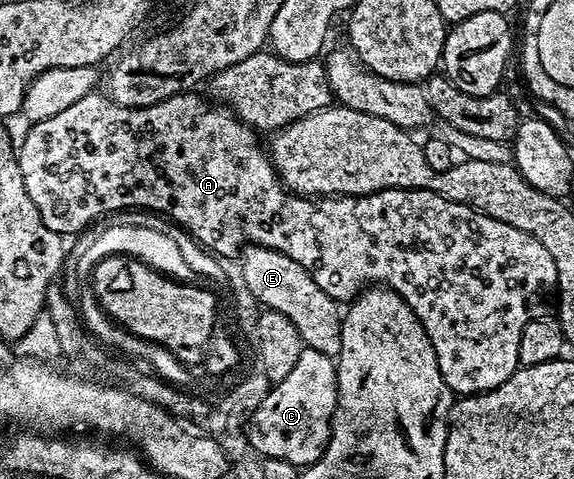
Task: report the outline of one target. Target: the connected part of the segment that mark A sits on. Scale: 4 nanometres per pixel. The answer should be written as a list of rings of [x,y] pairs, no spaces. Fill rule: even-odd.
[[[102,93],[89,94],[79,101],[69,106],[69,109],[64,109],[61,113],[57,113],[55,117],[49,117],[48,120],[43,120],[40,123],[32,123],[27,127],[27,136],[23,139],[23,144],[20,145],[19,151],[17,147],[17,158],[19,161],[19,168],[21,169],[21,181],[25,181],[25,189],[29,193],[29,201],[33,201],[33,205],[37,205],[37,209],[41,213],[41,221],[45,221],[45,225],[49,225],[49,229],[53,229],[59,235],[64,237],[70,237],[78,233],[82,227],[90,228],[94,224],[95,219],[100,215],[105,214],[107,211],[113,210],[125,210],[130,209],[146,209],[150,212],[166,213],[179,227],[184,229],[191,235],[192,238],[207,251],[214,253],[216,256],[221,255],[235,255],[238,256],[242,252],[243,248],[250,245],[253,247],[268,247],[273,249],[277,253],[285,253],[285,257],[289,257],[293,261],[297,261],[297,265],[301,265],[301,269],[305,269],[309,273],[309,277],[313,277],[313,281],[317,281],[317,285],[321,285],[321,289],[325,289],[325,293],[329,293],[329,297],[334,299],[336,303],[340,305],[350,304],[351,300],[356,299],[359,292],[364,290],[368,285],[382,285],[388,287],[391,291],[403,298],[403,300],[410,305],[413,309],[413,313],[417,317],[417,321],[421,321],[421,325],[425,329],[425,333],[429,337],[429,341],[433,345],[433,349],[437,353],[437,365],[441,369],[441,377],[445,381],[445,385],[449,385],[449,389],[456,396],[462,397],[464,395],[480,395],[486,391],[492,391],[501,386],[505,381],[509,381],[509,377],[514,371],[519,370],[519,354],[517,353],[517,345],[521,345],[521,329],[525,329],[525,325],[529,325],[531,319],[536,319],[542,315],[548,314],[549,307],[547,307],[547,298],[554,296],[557,291],[557,265],[553,265],[553,257],[549,257],[549,249],[545,249],[545,245],[541,245],[541,241],[537,241],[537,237],[533,237],[529,233],[525,233],[521,229],[513,229],[513,225],[509,225],[505,221],[500,219],[494,219],[489,217],[485,213],[475,211],[469,205],[461,205],[457,201],[449,201],[445,197],[441,197],[437,193],[432,191],[406,191],[405,189],[389,189],[388,191],[378,191],[372,195],[332,195],[330,197],[308,197],[306,195],[296,195],[295,192],[287,190],[283,185],[283,180],[275,171],[274,165],[272,165],[268,152],[259,148],[259,143],[256,132],[247,124],[242,123],[240,119],[231,112],[230,107],[216,103],[210,98],[195,95],[199,93],[184,93],[181,95],[174,95],[169,97],[165,101],[161,101],[157,105],[149,105],[148,107],[119,107],[115,102],[111,100],[110,94]]]

